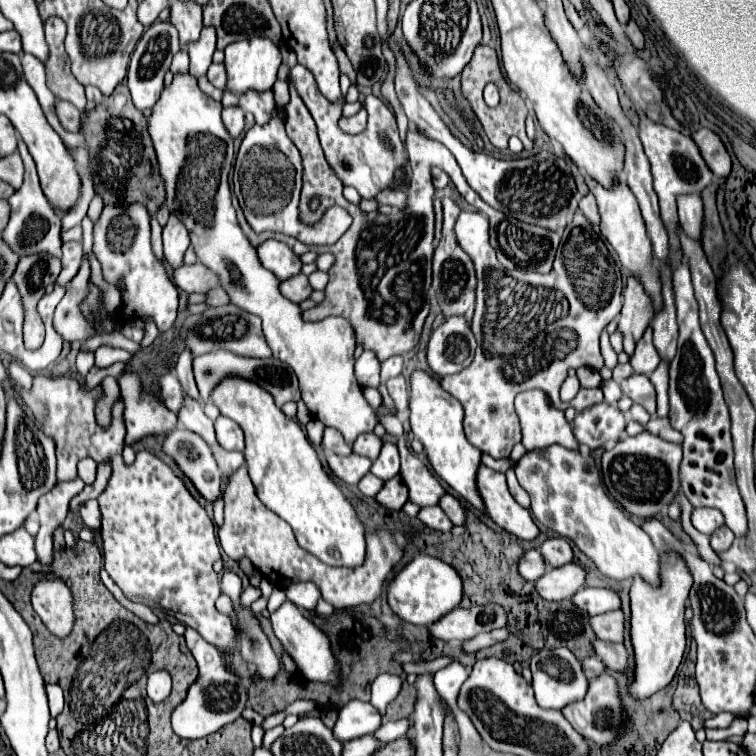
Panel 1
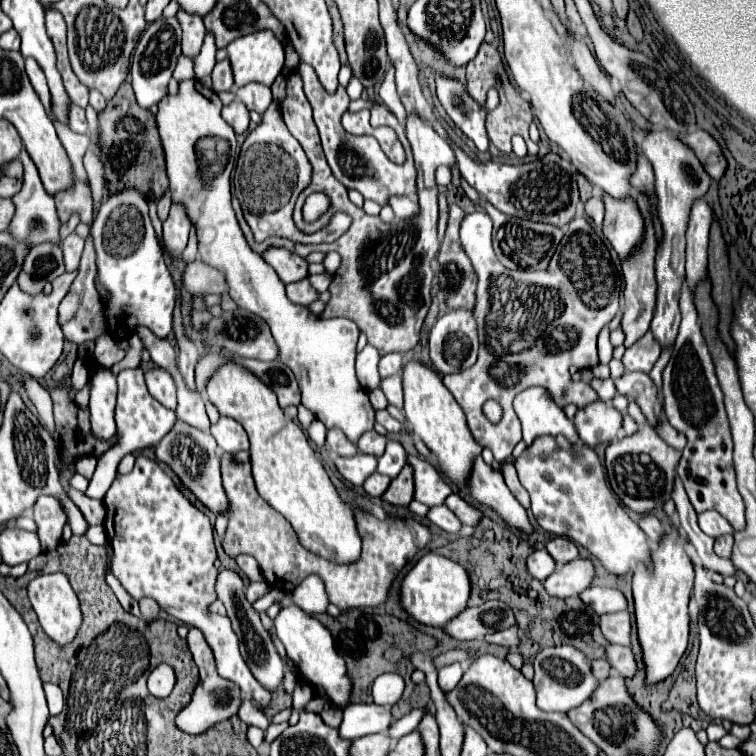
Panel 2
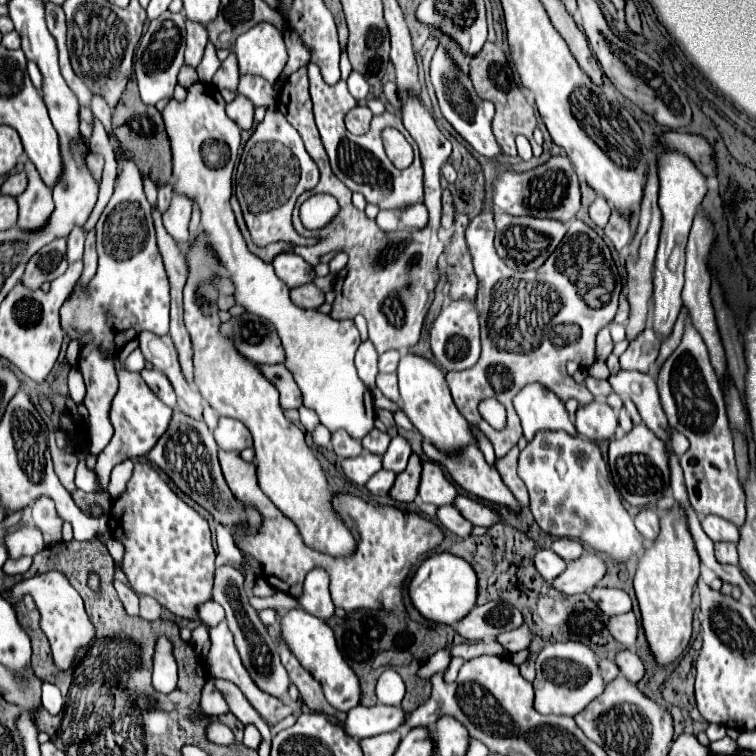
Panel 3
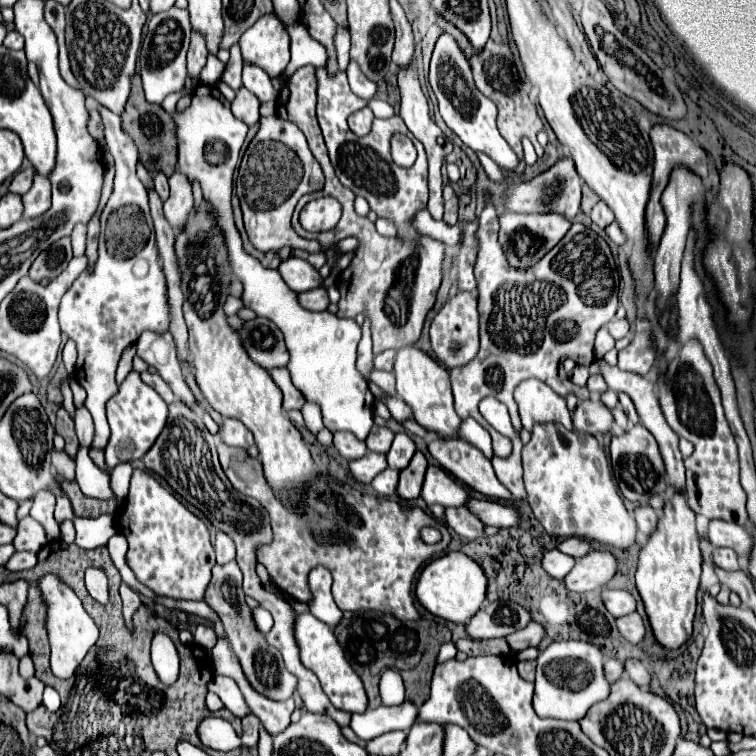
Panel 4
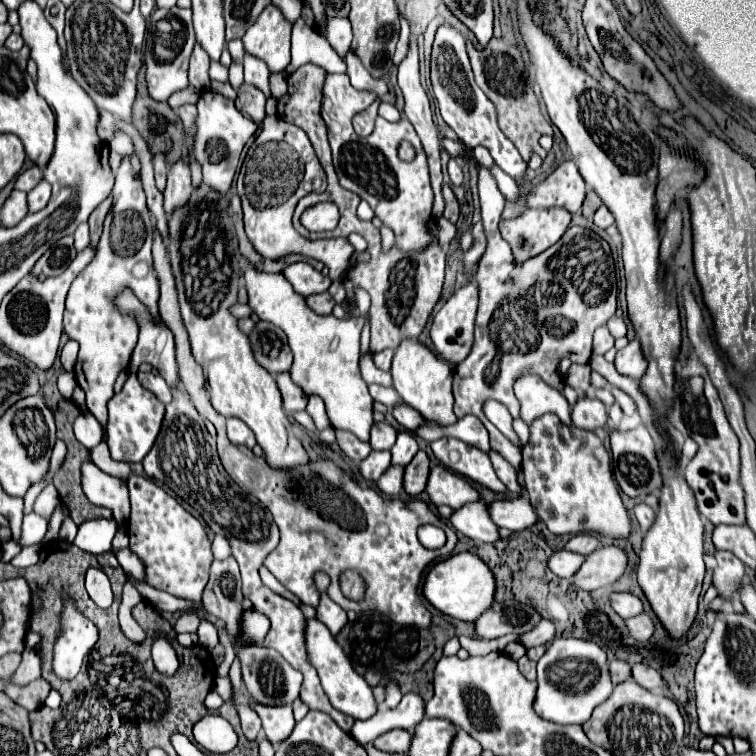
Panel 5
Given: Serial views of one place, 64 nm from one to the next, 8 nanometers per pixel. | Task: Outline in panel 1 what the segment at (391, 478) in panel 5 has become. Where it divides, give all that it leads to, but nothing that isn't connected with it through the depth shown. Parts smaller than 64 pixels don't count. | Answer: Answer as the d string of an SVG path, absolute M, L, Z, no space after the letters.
M366 474L366 476L360 480L360 484L358 484L358 488L360 488L360 492L362 492L364 496L376 496L376 494L382 490L382 486L384 486L384 480L380 480L380 478L374 476L374 474Z

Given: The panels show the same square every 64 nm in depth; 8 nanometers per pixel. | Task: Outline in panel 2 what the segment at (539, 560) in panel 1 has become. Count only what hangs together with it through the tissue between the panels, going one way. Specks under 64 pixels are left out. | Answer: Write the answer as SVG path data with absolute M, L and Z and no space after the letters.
M534 550L528 556L528 572L534 578L546 580L554 570L556 570L556 562L554 562L554 558L546 550Z

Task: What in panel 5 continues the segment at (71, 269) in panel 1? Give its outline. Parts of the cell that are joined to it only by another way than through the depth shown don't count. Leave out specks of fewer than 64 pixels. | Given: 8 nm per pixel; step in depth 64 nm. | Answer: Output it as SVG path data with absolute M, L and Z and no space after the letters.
M88 222L80 224L80 228L74 232L74 240L76 240L74 244L76 244L76 250L78 250L78 252L90 244L90 230L88 230Z

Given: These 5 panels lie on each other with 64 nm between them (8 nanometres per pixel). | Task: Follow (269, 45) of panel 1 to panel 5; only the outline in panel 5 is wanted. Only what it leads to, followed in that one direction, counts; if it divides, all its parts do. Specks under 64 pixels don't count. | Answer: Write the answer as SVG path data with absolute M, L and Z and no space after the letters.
M268 4L246 30L242 42L246 52L268 64L270 72L282 72L290 64L290 34L292 22L288 22L274 4Z

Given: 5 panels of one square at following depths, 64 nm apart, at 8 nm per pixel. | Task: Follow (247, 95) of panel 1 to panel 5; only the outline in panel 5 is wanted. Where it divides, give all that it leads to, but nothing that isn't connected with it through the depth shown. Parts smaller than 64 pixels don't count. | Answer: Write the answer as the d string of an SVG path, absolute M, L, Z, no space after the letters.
M250 54L244 56L244 82L260 88L266 96L270 96L270 92L268 92L268 74L270 74L270 70L264 64L264 60L260 60L256 56L250 56Z

